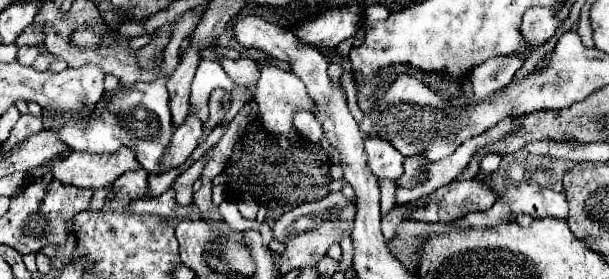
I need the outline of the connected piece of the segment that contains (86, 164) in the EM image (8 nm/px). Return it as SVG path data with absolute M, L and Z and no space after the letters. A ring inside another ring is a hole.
M120 147L116 153L72 151L54 163L52 175L66 185L100 189L112 185L122 173L132 169L140 169L134 151Z

